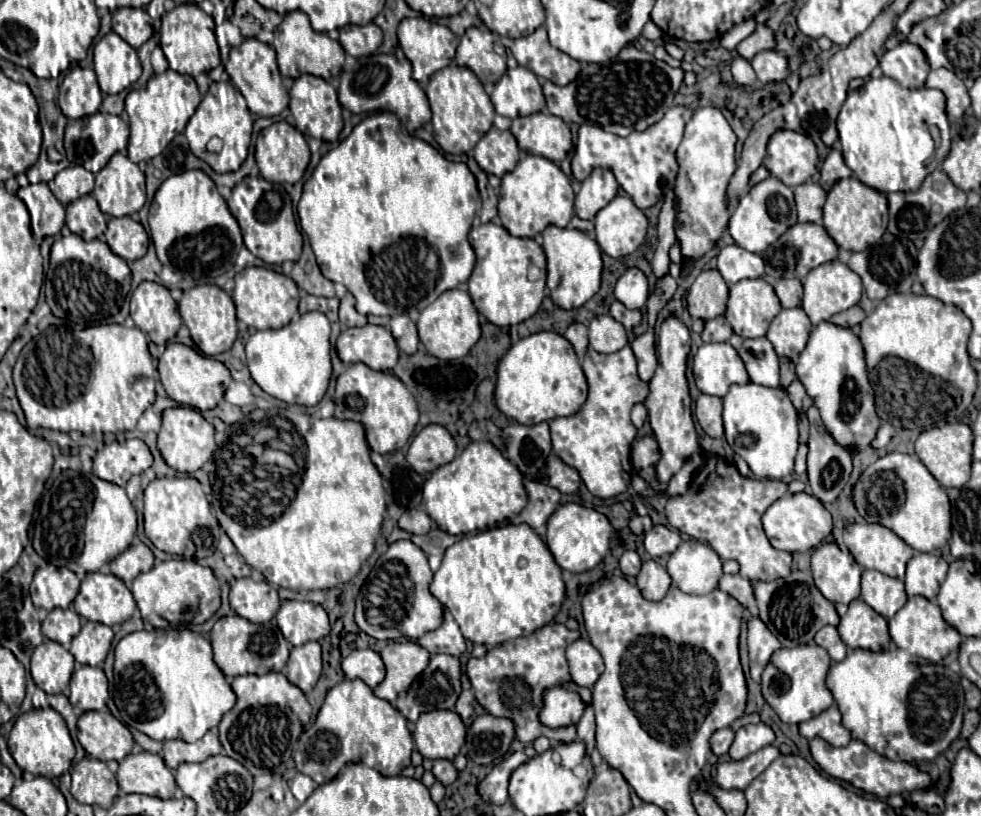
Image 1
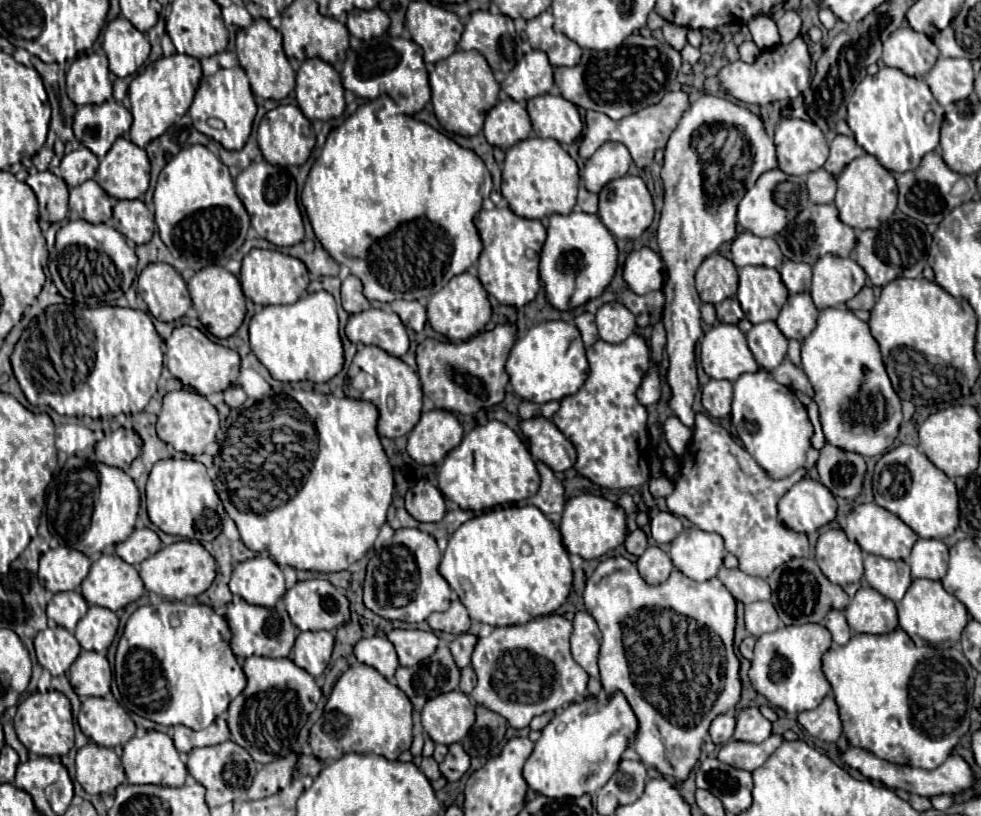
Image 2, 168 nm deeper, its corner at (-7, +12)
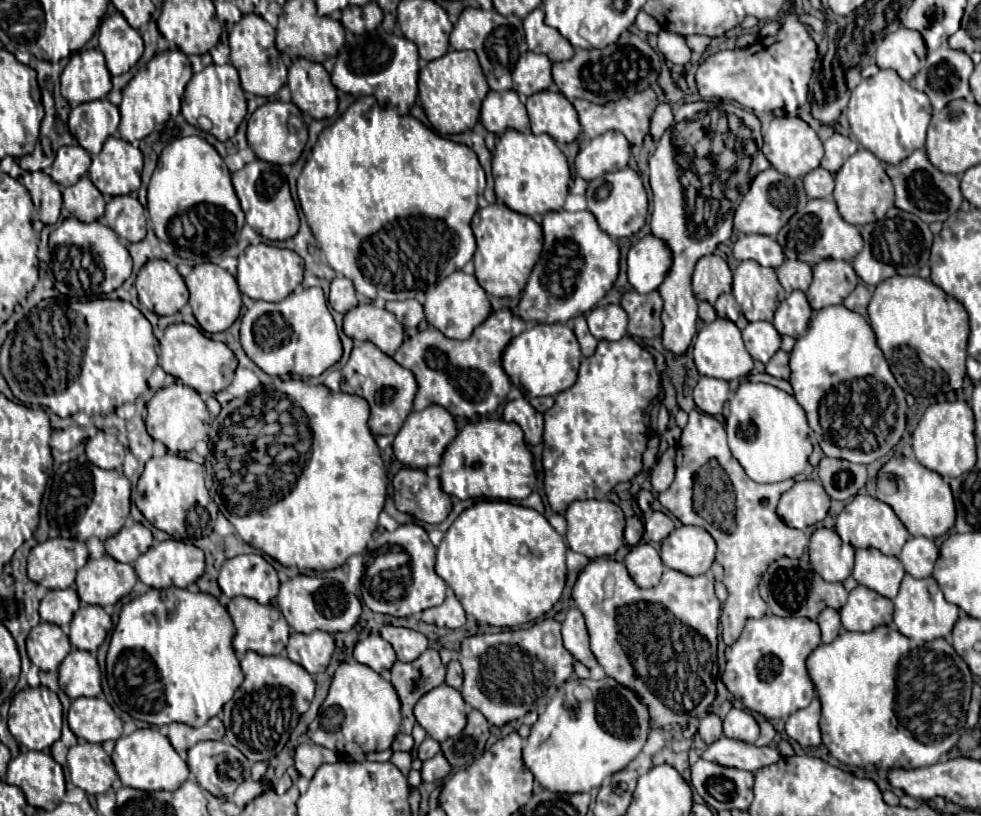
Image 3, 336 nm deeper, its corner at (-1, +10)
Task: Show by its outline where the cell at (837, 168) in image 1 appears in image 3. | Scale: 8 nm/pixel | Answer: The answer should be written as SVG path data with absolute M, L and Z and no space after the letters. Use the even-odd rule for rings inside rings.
M834 133L830 139L824 141L824 159L822 159L822 167L828 169L832 175L842 167L842 163L854 155L858 149L858 145L850 139L850 137L844 137L840 133Z

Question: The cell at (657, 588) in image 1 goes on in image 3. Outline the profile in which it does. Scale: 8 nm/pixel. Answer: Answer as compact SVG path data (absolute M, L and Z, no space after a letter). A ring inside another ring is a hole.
M648 543L634 545L630 549L630 553L626 555L624 565L626 565L632 581L644 589L654 587L664 573L664 565L662 565L658 551Z

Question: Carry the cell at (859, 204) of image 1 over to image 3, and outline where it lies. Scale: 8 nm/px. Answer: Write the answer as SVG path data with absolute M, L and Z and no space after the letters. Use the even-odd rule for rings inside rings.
M860 147L836 173L836 189L834 189L834 201L838 205L840 215L844 221L862 227L864 223L872 221L884 221L886 211L894 205L894 187L888 179L884 165L876 155L872 155L868 149Z

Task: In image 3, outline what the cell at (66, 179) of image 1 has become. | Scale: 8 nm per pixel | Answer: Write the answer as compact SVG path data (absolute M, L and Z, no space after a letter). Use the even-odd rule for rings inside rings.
M64 145L56 153L50 177L60 187L68 187L74 185L80 177L84 177L88 173L88 167L90 167L88 151L84 151L80 145Z

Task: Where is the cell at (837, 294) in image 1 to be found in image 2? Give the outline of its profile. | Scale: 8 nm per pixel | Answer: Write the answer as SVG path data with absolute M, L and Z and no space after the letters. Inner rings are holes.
M828 253L816 261L812 271L810 295L820 311L844 305L866 285L864 269L850 257L834 257Z

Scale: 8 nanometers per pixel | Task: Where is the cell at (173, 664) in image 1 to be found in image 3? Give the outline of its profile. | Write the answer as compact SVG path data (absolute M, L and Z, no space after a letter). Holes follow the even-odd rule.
M180 587L164 591L148 589L144 595L122 607L118 625L110 637L106 675L114 703L130 717L150 725L180 721L190 727L202 727L210 717L218 715L224 703L228 703L234 691L242 685L242 669L232 647L234 631L226 607L210 593L192 593Z

